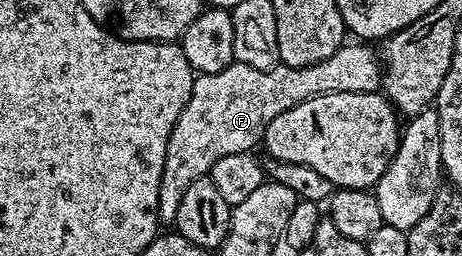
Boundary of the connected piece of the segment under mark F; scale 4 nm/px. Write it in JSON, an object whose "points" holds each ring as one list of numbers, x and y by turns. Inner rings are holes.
{"points":[[347,41,332,57,307,67,279,65,265,71,232,61,219,71,199,74,192,85,188,105,184,105,168,137,164,173,160,177,159,220,173,224,184,189,192,181,207,178,220,157,253,152,254,146,263,142,272,119,285,110,318,94,377,92,382,86,384,68,379,52,370,47,373,46,366,41]]}

